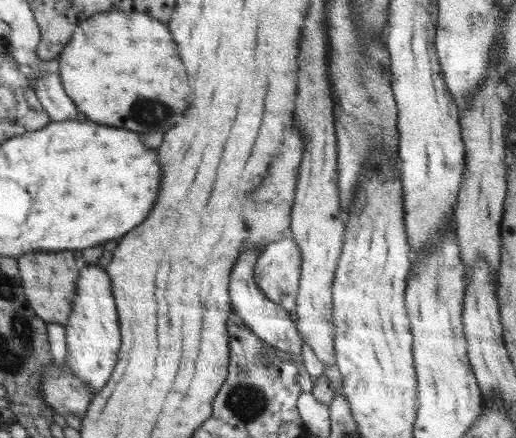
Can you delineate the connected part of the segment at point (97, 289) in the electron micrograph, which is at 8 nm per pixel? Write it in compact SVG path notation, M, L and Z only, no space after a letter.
M87 264L78 277L74 309L64 326L67 342L65 365L75 377L86 383L93 393L92 397L105 387L122 349L121 325L113 294L112 279L107 270L97 264Z

